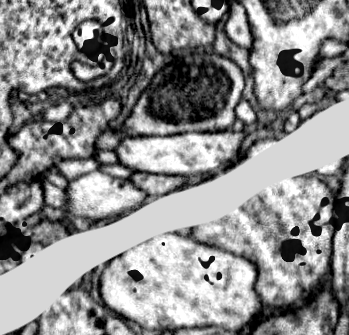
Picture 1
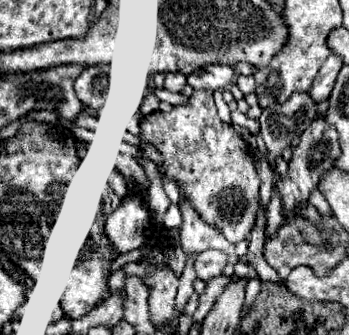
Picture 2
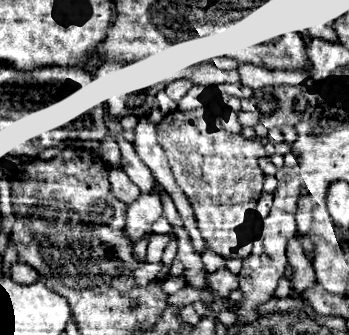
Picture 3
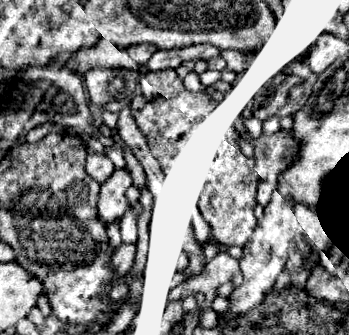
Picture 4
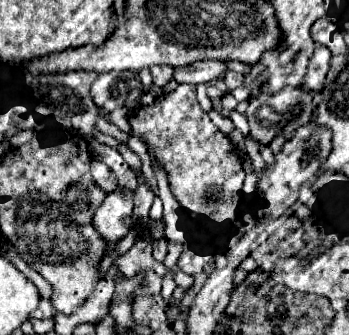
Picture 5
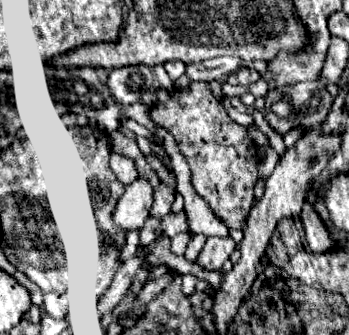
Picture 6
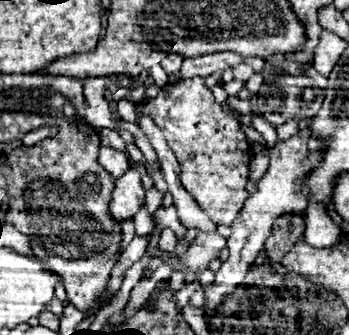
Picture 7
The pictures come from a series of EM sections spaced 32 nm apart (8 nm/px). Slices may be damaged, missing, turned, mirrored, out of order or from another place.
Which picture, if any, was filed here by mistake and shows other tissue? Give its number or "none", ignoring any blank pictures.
1

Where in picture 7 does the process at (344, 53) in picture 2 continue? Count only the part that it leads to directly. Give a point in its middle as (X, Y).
(329, 19)

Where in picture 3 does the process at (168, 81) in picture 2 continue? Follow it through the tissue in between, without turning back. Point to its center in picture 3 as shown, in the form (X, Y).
(175, 91)

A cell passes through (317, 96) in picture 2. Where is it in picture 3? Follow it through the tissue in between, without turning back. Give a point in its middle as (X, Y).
(324, 57)

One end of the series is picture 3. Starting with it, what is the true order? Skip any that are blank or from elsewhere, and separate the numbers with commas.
3, 4, 7, 6, 5, 2

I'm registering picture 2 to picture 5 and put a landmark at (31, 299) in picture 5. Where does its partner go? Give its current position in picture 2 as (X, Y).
(20, 295)

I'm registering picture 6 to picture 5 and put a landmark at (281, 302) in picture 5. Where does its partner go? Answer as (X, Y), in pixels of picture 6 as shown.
(295, 299)

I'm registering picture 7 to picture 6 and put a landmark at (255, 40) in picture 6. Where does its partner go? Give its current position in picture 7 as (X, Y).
(252, 36)

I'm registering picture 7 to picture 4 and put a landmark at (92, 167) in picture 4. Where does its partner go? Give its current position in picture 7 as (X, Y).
(107, 157)

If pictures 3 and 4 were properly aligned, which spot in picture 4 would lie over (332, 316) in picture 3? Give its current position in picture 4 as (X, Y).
(341, 300)

